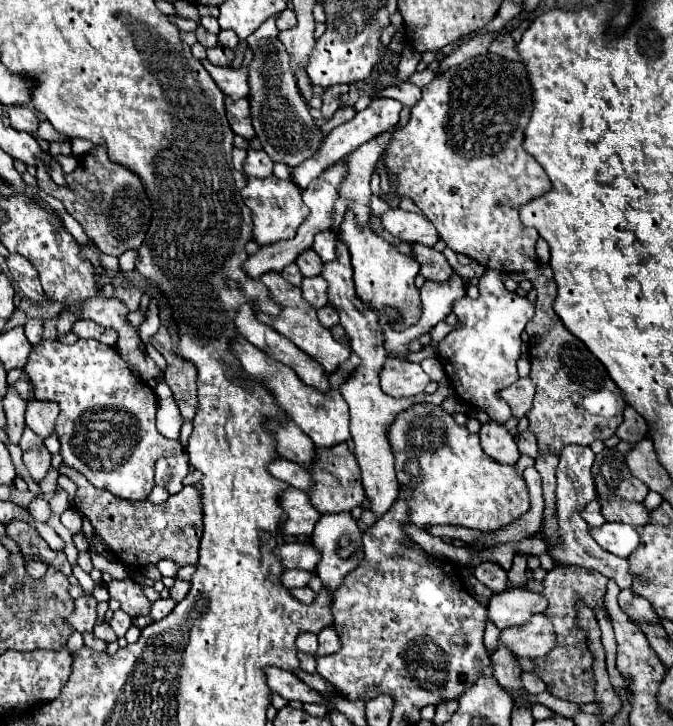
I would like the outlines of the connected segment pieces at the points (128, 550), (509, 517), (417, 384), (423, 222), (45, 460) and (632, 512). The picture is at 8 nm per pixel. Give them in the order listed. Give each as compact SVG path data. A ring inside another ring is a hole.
M61 464L59 474L65 474L73 482L77 482L79 490L75 496L75 504L79 506L81 514L85 514L91 520L95 534L103 538L109 550L123 564L141 568L147 564L157 564L163 558L169 558L179 566L197 564L199 540L203 534L203 504L201 504L201 492L195 486L187 486L179 494L169 496L167 502L155 506L149 500L129 502L113 496L111 492L99 490L93 484L89 484L85 476L81 476L77 470L65 464Z
M413 404L397 414L389 428L389 444L395 454L397 482L411 490L409 520L417 528L453 524L493 532L495 528L489 526L507 526L529 510L527 484L517 476L515 466L489 460L481 450L479 436L459 426L441 406Z
M387 358L381 368L381 390L393 398L409 398L421 394L429 384L429 376L419 364Z
M393 208L381 216L381 224L389 234L409 244L419 242L423 246L433 246L437 242L437 230L421 214Z
M35 446L35 448L23 452L23 464L27 466L33 480L39 482L47 474L47 470L51 466L51 454L49 454L49 450L45 446Z
M601 502L601 512L607 522L625 522L631 526L643 526L649 522L649 512L643 508L643 504L633 502Z

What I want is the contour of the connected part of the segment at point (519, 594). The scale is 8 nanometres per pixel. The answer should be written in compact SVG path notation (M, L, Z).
M511 588L493 594L489 600L489 618L499 630L523 624L537 612L545 612L547 600L543 594L531 592L529 588Z

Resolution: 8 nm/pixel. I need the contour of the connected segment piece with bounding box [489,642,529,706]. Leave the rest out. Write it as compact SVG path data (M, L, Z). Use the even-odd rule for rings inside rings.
M503 642L497 644L497 648L489 654L491 662L493 662L493 676L495 680L505 686L505 688L511 688L513 690L513 698L515 702L523 702L529 706L529 700L525 696L519 694L521 690L521 666L517 662L517 658L507 650L507 646Z

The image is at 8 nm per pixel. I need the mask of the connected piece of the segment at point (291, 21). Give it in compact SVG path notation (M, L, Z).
M291 8L283 10L283 12L281 12L281 16L279 16L279 20L277 20L277 28L279 28L279 30L289 30L289 28L293 28L295 24L297 24L295 12L293 12Z

